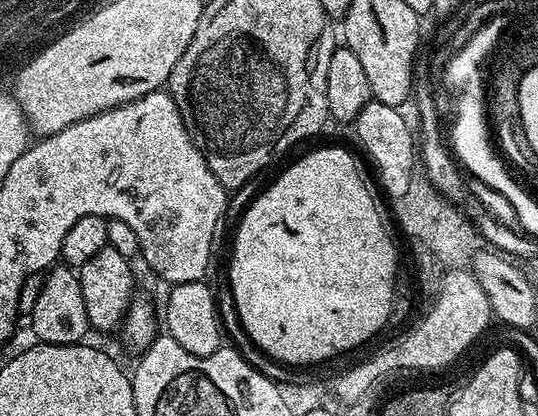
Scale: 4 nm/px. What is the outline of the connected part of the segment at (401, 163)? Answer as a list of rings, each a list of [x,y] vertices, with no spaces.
[[[375,100],[368,102],[366,108],[358,112],[354,119],[355,126],[356,138],[376,169],[376,178],[381,188],[389,194],[389,199],[404,196],[413,174],[418,170],[418,142],[414,138],[414,131],[406,128],[406,120],[398,116],[395,106]]]

